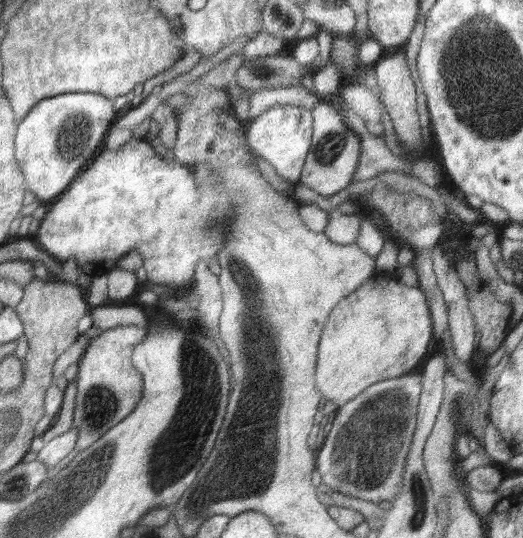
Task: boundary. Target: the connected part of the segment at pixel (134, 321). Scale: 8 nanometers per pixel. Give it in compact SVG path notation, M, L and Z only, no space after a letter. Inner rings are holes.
M95 307L91 311L95 318L95 327L103 330L114 329L120 326L146 326L150 327L150 315L142 307Z

